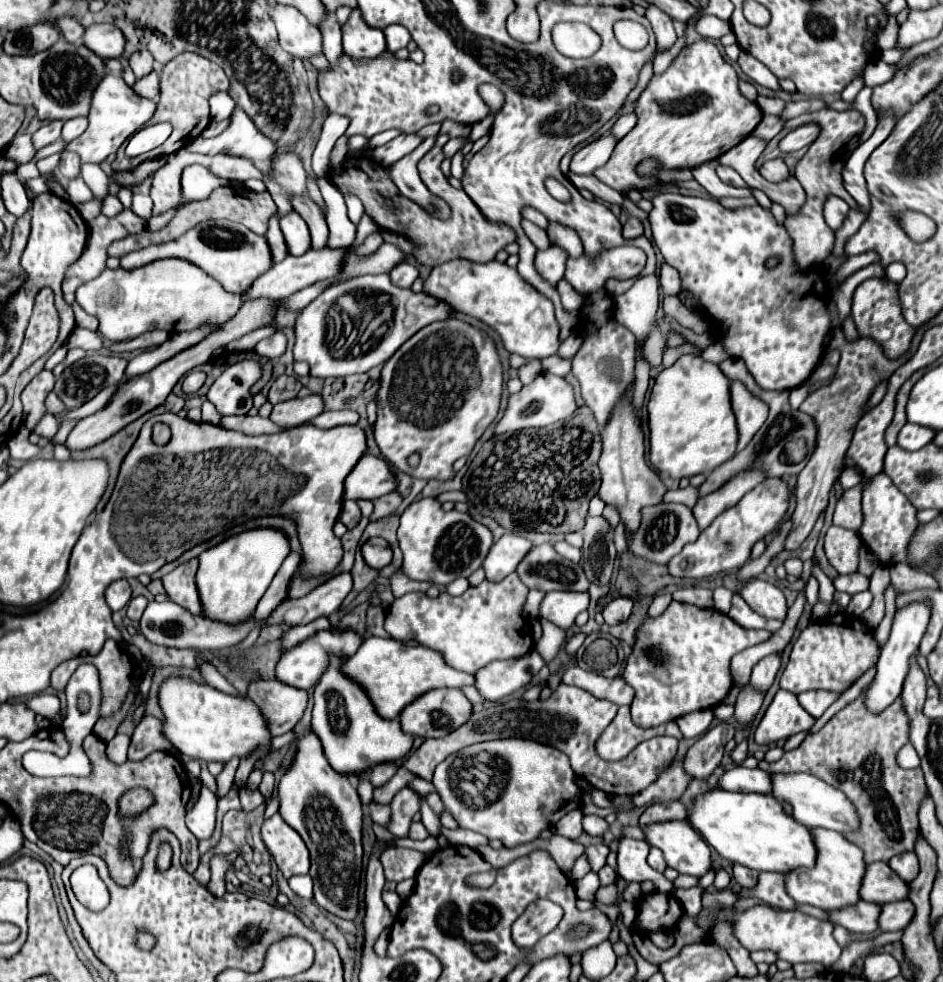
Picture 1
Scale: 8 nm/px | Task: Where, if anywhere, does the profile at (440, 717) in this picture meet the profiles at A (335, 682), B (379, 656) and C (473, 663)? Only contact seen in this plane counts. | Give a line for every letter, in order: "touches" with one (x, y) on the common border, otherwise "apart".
A: touches (402, 729)
B: touches (423, 693)
C: apart

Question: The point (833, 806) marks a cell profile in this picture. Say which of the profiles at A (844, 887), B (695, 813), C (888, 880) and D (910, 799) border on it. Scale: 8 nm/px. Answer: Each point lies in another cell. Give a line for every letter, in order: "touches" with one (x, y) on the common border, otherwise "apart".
A: touches (826, 829)
B: touches (799, 823)
C: apart
D: touches (830, 785)

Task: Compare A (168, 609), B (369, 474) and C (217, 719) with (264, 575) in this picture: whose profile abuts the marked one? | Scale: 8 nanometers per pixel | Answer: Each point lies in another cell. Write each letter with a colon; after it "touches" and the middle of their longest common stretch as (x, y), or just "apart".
A: touches (226, 621)
B: apart
C: apart

